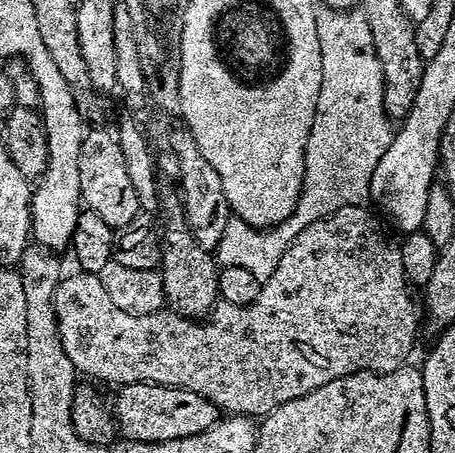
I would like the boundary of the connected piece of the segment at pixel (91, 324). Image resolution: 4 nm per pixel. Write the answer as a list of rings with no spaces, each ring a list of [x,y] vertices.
[[[366,205],[346,206],[333,212],[328,218],[322,218],[309,224],[309,228],[305,228],[289,244],[289,248],[281,256],[277,268],[273,268],[273,276],[269,276],[263,281],[259,295],[252,303],[242,306],[222,300],[216,301],[211,313],[206,315],[202,321],[189,318],[185,314],[177,314],[170,308],[148,314],[127,312],[125,308],[119,308],[117,304],[113,304],[112,297],[109,296],[109,292],[105,292],[105,284],[101,284],[97,274],[74,272],[75,274],[69,275],[68,273],[61,278],[54,298],[56,320],[65,352],[68,353],[78,373],[88,379],[98,380],[100,383],[152,382],[158,386],[179,386],[182,390],[192,390],[198,394],[204,394],[208,400],[214,402],[224,411],[244,416],[256,416],[255,414],[266,416],[281,404],[313,392],[317,388],[321,388],[321,384],[329,384],[329,380],[337,380],[346,374],[356,374],[358,370],[373,370],[381,374],[398,370],[406,363],[403,361],[410,356],[411,349],[415,346],[415,337],[419,334],[419,318],[415,315],[415,302],[411,299],[410,294],[412,291],[409,289],[409,283],[405,276],[405,268],[401,264],[400,243],[398,241],[391,242],[390,236],[383,231],[384,223],[382,221],[379,223],[367,209]]]

